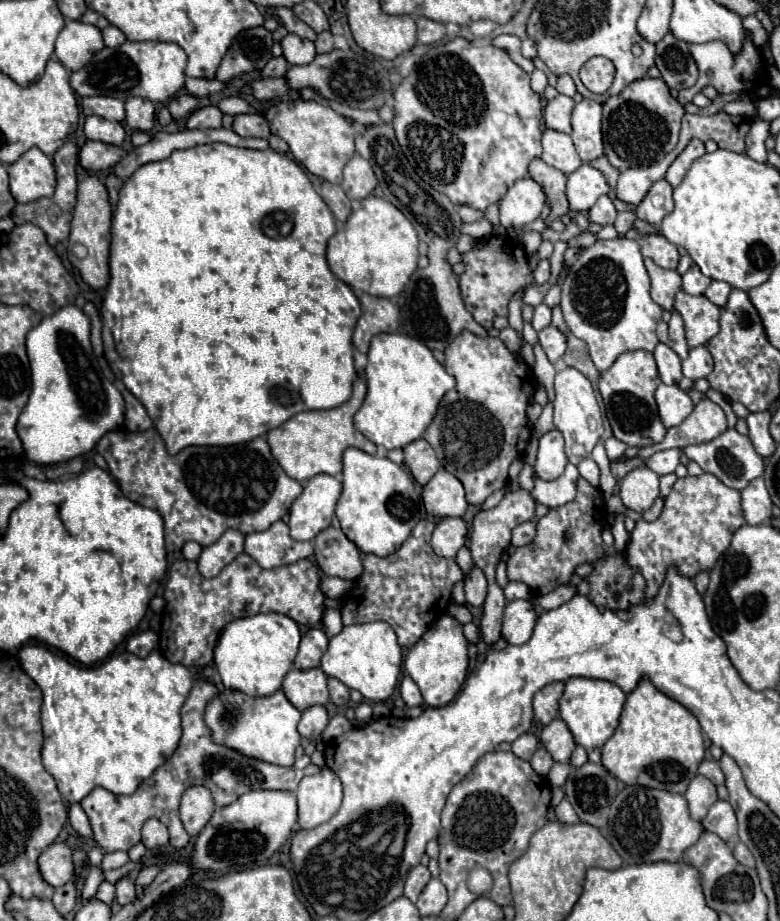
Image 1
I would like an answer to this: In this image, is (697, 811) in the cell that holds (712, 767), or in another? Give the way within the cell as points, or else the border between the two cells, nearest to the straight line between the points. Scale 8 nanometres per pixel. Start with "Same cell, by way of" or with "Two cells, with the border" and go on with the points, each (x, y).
Two cells, with the border (698, 774), (704, 775), (704, 777), (707, 777), (710, 781), (712, 781), (712, 783), (714, 783), (714, 785), (717, 786)

